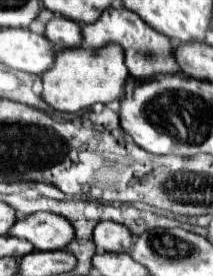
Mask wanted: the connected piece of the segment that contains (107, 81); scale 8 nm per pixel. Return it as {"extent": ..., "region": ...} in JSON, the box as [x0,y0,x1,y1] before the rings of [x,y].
{"extent":[42,46,128,112],"region":[[[102,46],[100,50],[56,50],[56,62],[52,70],[46,70],[42,76],[42,100],[48,102],[54,110],[60,112],[78,112],[90,110],[96,102],[108,104],[116,102],[124,94],[124,82],[128,78],[128,70],[124,66],[124,52],[120,46]]]}

